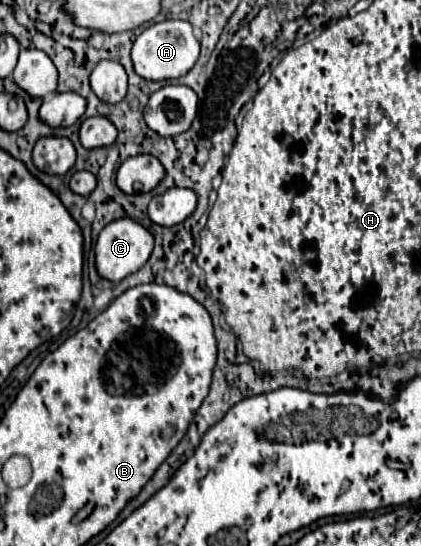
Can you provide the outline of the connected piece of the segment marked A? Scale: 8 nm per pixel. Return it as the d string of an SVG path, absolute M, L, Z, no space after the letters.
M162 21L154 23L138 35L132 45L132 63L134 71L146 81L166 81L178 79L186 75L200 55L200 43L192 33L192 25L188 21Z

